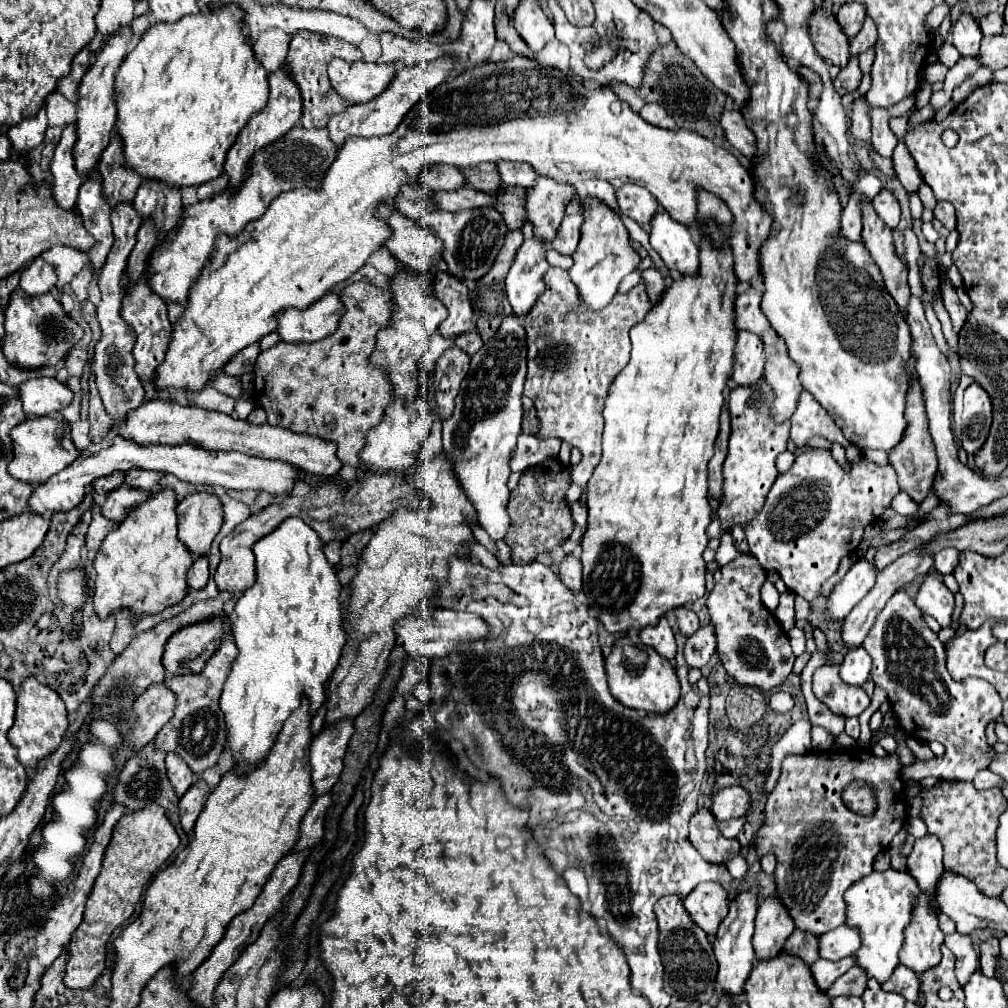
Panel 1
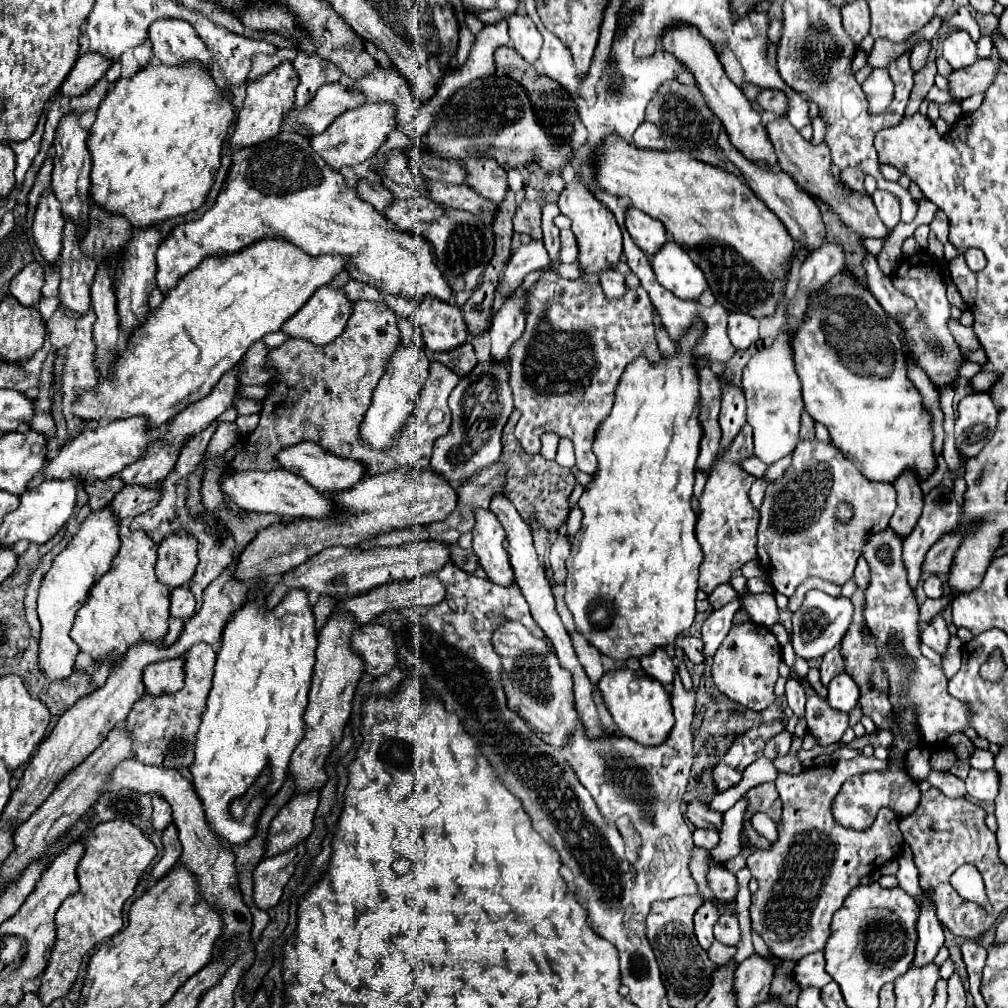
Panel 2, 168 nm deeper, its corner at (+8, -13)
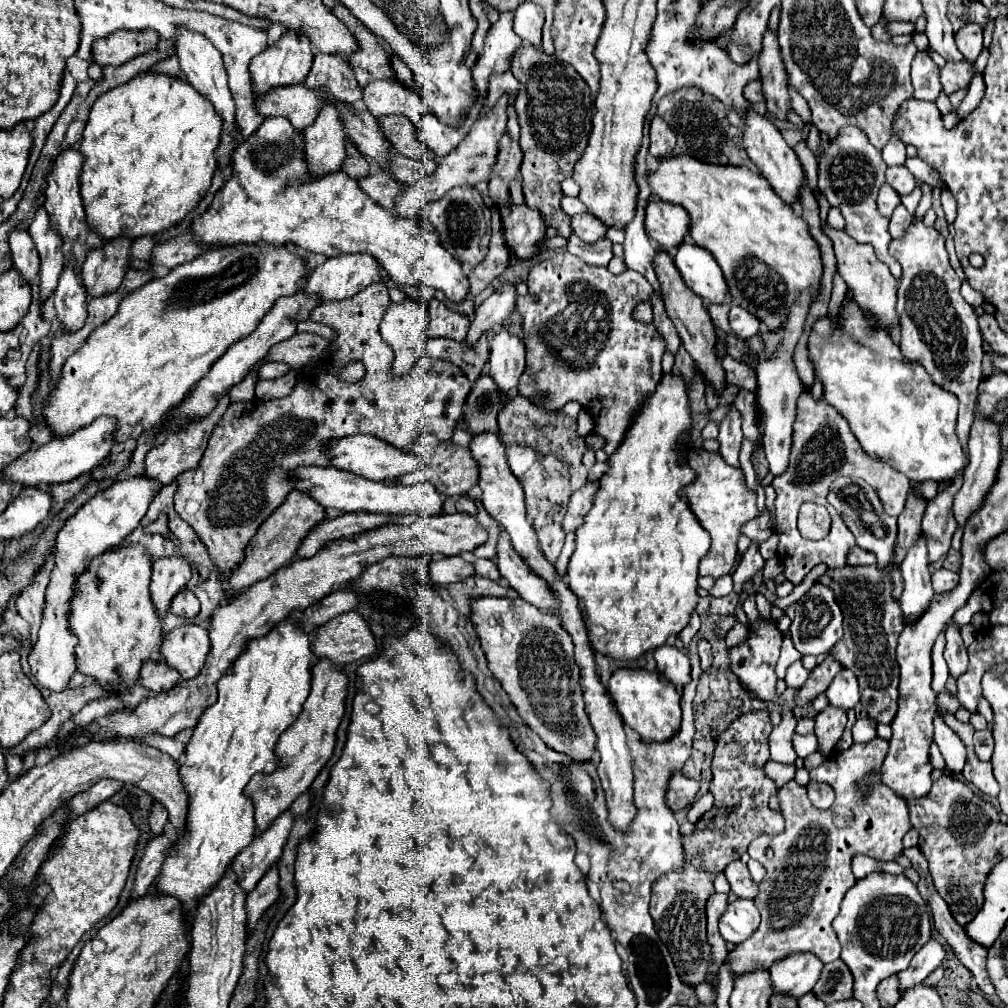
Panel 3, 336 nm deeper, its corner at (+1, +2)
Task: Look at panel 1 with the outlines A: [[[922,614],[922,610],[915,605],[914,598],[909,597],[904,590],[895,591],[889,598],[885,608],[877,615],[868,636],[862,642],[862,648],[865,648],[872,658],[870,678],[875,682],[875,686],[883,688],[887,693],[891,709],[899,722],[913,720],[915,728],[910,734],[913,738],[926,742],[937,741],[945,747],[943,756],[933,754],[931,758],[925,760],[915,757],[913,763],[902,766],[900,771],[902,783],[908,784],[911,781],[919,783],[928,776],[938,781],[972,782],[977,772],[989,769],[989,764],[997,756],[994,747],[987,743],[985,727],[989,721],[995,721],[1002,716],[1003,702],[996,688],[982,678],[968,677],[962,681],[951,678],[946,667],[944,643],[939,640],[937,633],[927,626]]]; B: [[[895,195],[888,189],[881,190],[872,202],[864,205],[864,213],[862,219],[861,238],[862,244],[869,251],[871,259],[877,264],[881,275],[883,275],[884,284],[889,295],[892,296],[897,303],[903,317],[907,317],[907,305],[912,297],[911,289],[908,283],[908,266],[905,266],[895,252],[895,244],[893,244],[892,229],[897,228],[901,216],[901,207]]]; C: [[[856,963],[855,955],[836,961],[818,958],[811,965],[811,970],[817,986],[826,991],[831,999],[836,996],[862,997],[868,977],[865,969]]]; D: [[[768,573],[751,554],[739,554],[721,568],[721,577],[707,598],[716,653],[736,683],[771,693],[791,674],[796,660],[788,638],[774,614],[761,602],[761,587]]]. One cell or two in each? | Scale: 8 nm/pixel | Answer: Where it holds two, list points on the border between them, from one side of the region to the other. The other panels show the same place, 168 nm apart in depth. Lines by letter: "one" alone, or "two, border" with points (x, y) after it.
A: one
B: two, border (869, 203), (872, 205), (874, 212), (891, 229)
C: two, border (856, 965), (853, 965), (839, 975), (826, 991)
D: one

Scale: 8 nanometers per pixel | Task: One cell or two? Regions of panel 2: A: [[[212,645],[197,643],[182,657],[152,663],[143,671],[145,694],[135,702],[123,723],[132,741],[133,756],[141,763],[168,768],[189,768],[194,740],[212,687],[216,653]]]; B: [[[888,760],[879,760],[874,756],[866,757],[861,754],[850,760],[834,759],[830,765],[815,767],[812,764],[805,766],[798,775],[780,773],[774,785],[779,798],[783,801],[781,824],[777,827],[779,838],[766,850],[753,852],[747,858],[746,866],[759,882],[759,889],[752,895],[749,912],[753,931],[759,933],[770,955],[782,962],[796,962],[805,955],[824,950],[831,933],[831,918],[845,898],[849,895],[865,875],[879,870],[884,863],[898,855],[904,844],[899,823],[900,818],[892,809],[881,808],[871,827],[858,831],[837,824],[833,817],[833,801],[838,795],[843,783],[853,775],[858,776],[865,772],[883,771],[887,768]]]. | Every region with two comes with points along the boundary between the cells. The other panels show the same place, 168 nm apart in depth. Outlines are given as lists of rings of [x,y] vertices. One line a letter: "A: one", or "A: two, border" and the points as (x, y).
A: two, border (182, 657), (183, 685), (174, 692), (157, 696), (146, 694)
B: one

